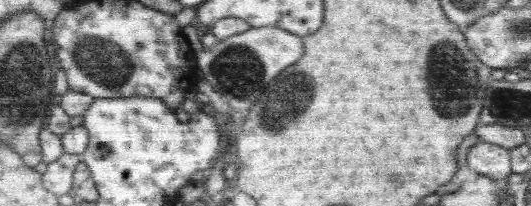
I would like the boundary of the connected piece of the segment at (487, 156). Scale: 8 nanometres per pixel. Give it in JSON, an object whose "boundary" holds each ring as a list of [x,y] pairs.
{"boundary":[[[478,140],[467,153],[468,167],[481,176],[495,180],[511,179],[510,149]]]}

